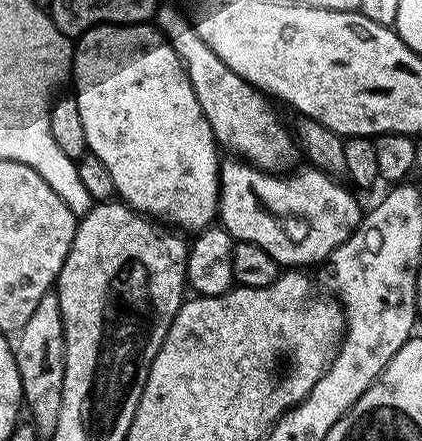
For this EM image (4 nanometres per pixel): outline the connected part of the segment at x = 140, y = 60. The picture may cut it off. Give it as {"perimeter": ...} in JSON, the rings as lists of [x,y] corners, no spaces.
{"perimeter":[[[154,24],[97,25],[84,33],[82,37],[78,38],[73,49],[74,81],[73,96],[77,107],[81,110],[81,123],[85,127],[88,150],[93,155],[97,155],[97,159],[101,159],[101,163],[105,163],[109,175],[113,175],[118,200],[122,201],[124,205],[130,205],[136,213],[142,213],[151,219],[158,219],[160,222],[171,227],[178,227],[180,230],[198,231],[208,228],[216,220],[219,212],[219,166],[221,164],[219,153],[221,154],[221,149],[209,127],[209,119],[205,119],[205,111],[201,111],[201,103],[197,103],[197,95],[193,95],[189,75],[185,71],[181,59],[177,59],[177,51],[173,51],[171,44],[164,39]]]}

